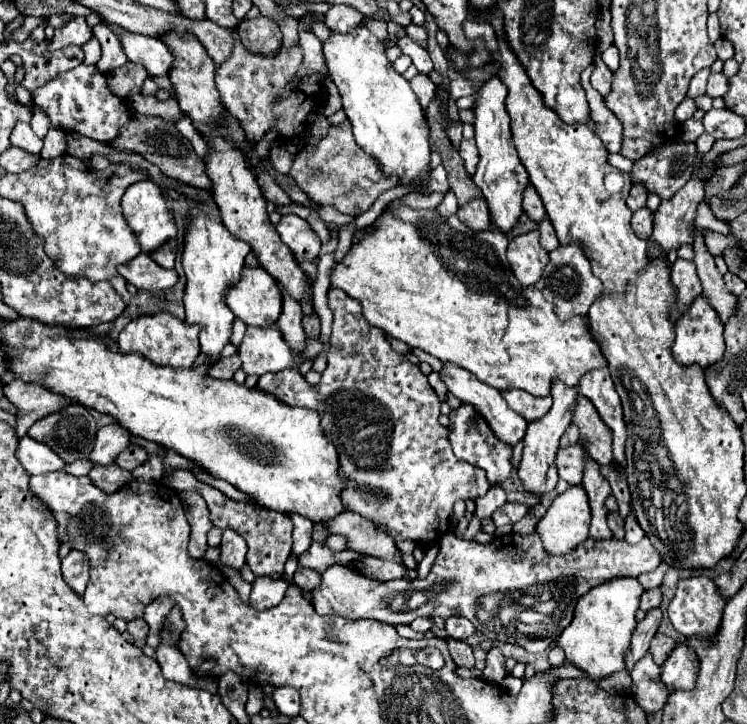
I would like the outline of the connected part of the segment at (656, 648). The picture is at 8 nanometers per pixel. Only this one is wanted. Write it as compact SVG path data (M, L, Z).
M656 633L654 639L652 639L652 643L650 643L650 653L652 653L654 661L658 665L662 665L668 659L670 651L674 651L674 647L676 647L676 641L672 637L662 635L662 633Z

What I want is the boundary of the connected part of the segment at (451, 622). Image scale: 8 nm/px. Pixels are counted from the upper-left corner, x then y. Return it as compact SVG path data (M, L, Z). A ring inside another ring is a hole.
M448 617L446 619L446 631L452 639L468 639L476 633L474 625L466 617Z

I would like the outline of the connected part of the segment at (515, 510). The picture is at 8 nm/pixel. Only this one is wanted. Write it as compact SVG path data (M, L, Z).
M504 503L498 511L494 511L492 521L494 525L514 525L528 513L528 509L530 507L526 503Z

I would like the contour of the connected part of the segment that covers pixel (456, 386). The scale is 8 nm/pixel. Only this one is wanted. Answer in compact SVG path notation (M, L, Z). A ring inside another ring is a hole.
M444 363L444 369L440 371L440 375L442 375L442 379L448 385L448 389L450 389L452 395L456 395L464 403L472 405L474 409L478 409L478 413L482 415L482 419L486 419L488 427L494 429L494 437L496 439L500 439L502 443L506 443L510 447L514 447L518 441L522 441L528 423L506 405L506 401L502 399L502 395L500 395L498 389L494 389L494 387L490 387L490 385L474 379L474 375L470 375L468 371L462 371L462 367L454 367L452 363Z

